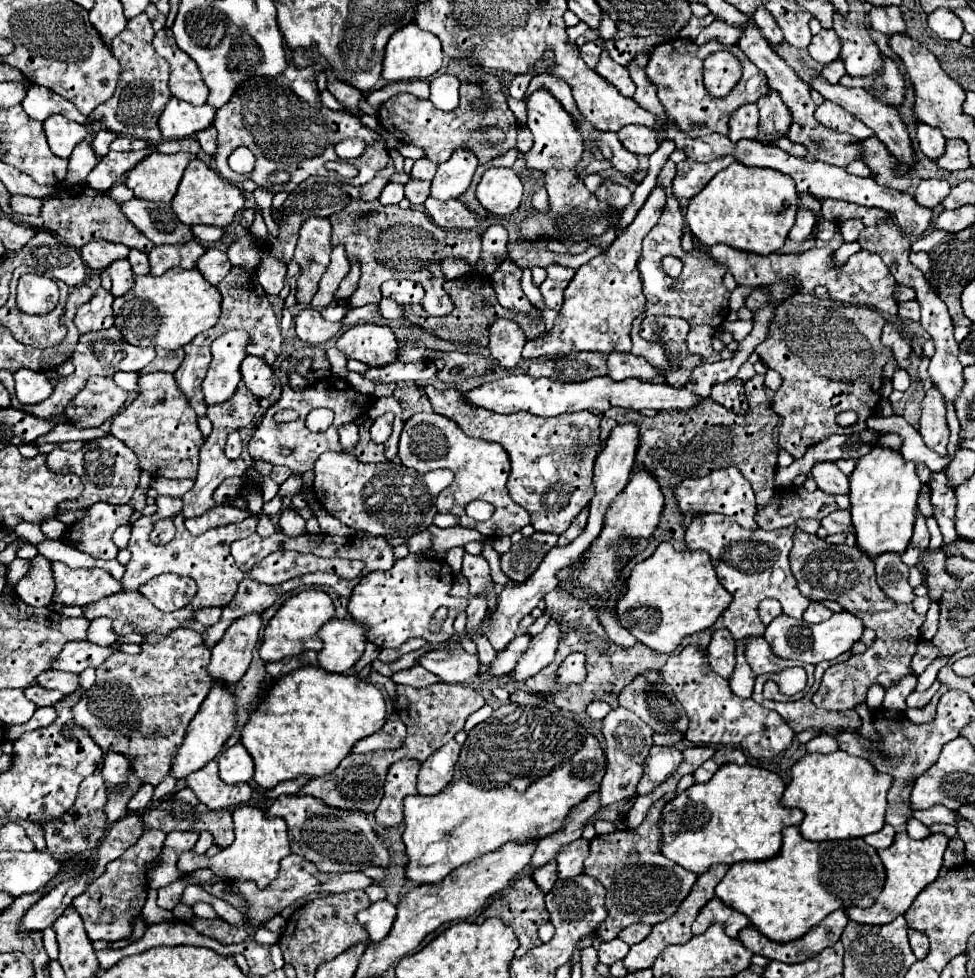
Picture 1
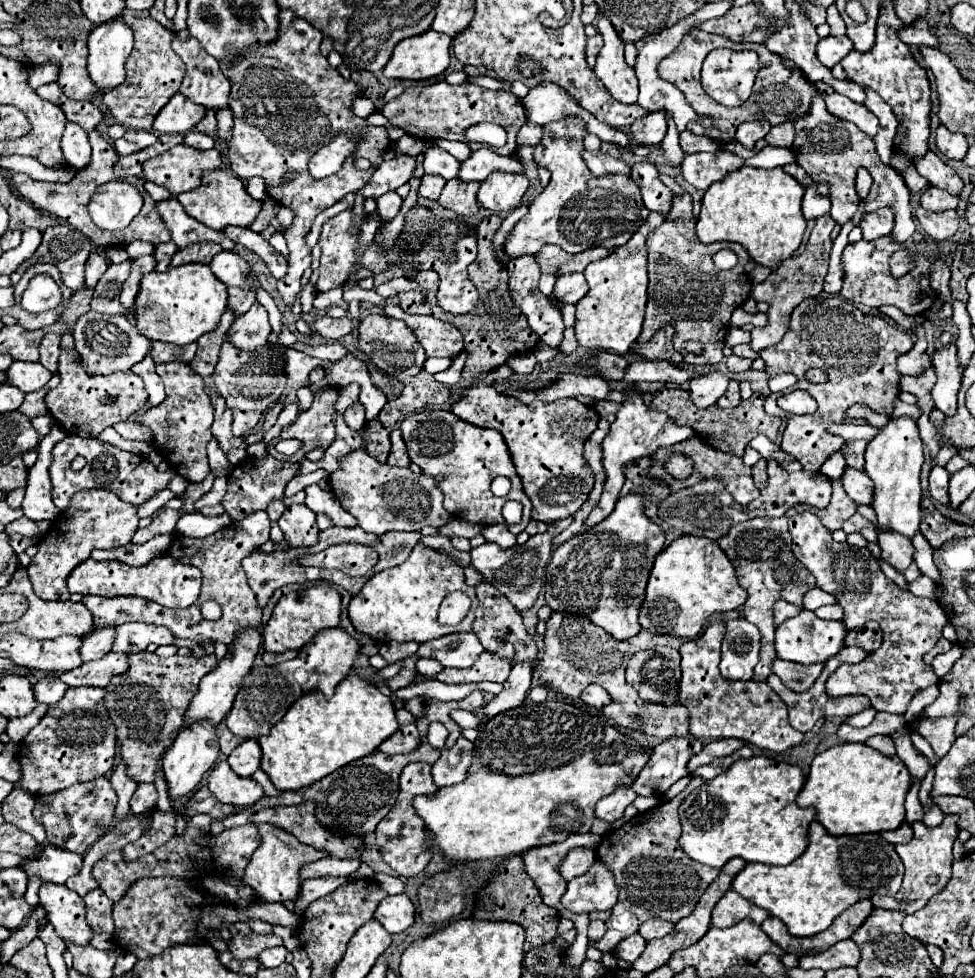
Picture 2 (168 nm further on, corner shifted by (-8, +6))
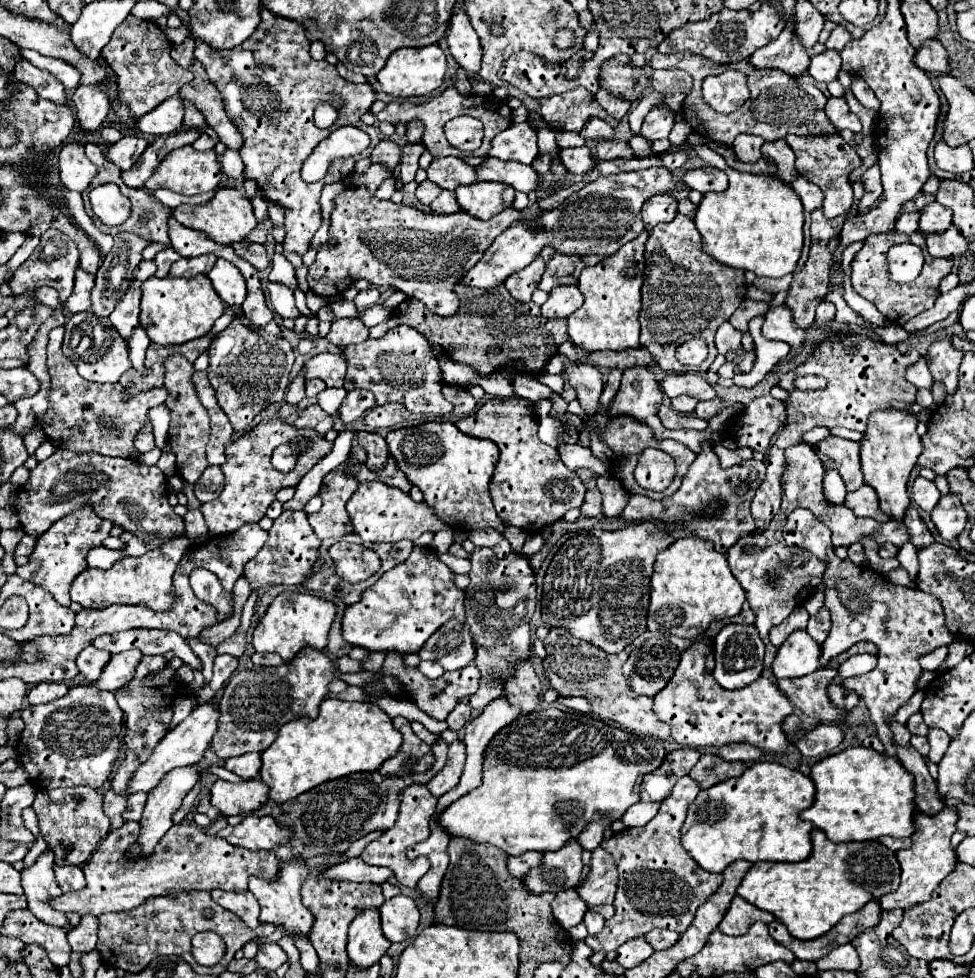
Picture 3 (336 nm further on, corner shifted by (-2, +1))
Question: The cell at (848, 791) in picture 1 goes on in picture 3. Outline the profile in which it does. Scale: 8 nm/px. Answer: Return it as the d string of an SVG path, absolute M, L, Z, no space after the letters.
M853 746L817 762L811 768L811 778L815 782L817 794L813 806L809 810L803 810L801 818L809 820L815 828L823 830L831 842L861 842L861 840L865 842L865 840L877 840L881 836L907 838L915 832L913 776L901 766L897 758L875 752L865 746Z

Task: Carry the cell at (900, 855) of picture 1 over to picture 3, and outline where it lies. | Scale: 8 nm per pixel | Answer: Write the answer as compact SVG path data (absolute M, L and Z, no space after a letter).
M945 806L941 812L929 816L923 812L917 812L915 816L915 834L913 838L913 846L909 850L899 850L897 852L897 860L901 864L901 884L895 892L885 894L879 904L883 910L893 910L893 908L911 908L915 904L921 904L925 900L931 898L933 890L939 886L939 882L951 872L951 868L957 866L957 854L951 848L951 836L957 830L957 808L955 806Z

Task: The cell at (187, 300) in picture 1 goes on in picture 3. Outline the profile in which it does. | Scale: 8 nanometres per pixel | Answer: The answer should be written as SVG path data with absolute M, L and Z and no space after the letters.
M207 276L193 278L149 278L143 282L143 298L141 298L141 324L147 330L147 336L155 344L185 344L193 338L207 334L215 320L225 312L225 304L217 296L211 280Z

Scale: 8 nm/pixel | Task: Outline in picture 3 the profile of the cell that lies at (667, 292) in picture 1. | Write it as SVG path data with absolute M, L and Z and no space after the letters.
M679 214L673 222L659 224L651 230L645 244L645 276L643 276L643 308L639 314L641 322L641 346L651 352L657 366L665 372L679 374L679 362L675 348L691 338L705 338L709 342L709 358L691 370L705 372L717 356L715 332L729 320L729 316L743 302L747 284L743 270L723 266L703 250L699 232L693 220Z

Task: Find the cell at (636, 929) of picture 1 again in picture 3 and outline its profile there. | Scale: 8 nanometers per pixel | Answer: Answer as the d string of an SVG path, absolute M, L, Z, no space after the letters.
M651 930L645 938L653 946L653 950L667 950L681 938L681 934L675 934L671 930Z

